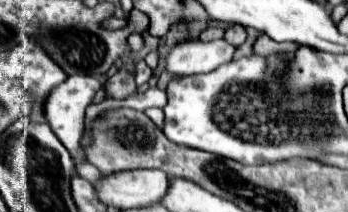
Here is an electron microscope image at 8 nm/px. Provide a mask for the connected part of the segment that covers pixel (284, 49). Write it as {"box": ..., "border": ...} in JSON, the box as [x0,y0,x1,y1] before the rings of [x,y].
{"box":[253,35,297,55],"border":[[[259,35],[255,45],[253,45],[253,51],[255,55],[273,55],[273,53],[293,53],[297,51],[297,45],[293,43],[275,43],[271,41],[271,37],[265,37],[265,35]]]}

